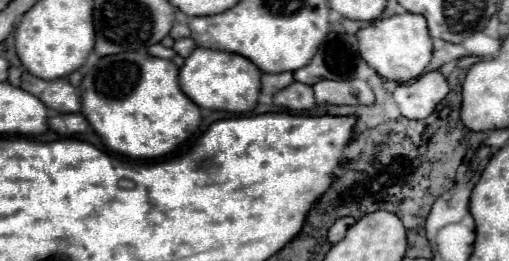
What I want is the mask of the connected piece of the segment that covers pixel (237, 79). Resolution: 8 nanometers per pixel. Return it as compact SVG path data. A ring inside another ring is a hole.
M196 48L186 58L180 70L180 88L200 108L244 114L256 108L258 94L260 94L260 78L262 78L262 72L258 70L258 66L240 54L210 50L210 48Z

